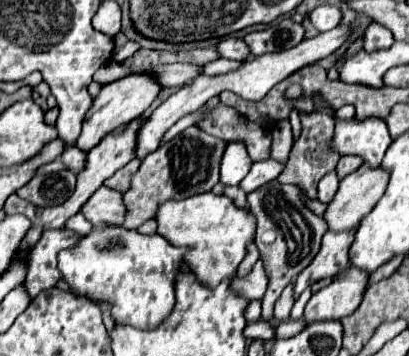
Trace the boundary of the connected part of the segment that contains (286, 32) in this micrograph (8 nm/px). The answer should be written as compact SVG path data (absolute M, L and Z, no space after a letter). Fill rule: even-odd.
M285 17L277 25L271 25L263 31L249 33L245 37L245 43L249 45L251 55L265 55L271 51L291 49L291 47L299 45L299 41L303 41L303 37L305 37L303 25Z

